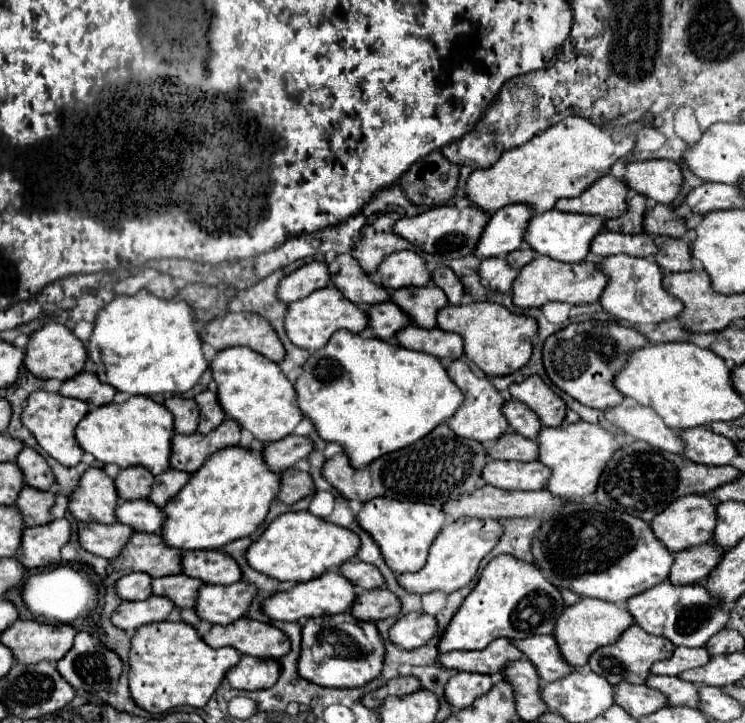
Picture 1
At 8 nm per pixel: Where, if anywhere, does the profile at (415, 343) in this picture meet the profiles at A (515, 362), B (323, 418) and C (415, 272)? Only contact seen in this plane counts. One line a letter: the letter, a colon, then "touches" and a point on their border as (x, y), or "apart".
A: touches (455, 333)
B: touches (416, 350)
C: apart

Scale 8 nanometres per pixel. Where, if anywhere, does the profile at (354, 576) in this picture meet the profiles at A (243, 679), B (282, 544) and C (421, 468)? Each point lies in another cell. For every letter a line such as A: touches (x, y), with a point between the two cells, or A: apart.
A: apart
B: touches (346, 561)
C: apart

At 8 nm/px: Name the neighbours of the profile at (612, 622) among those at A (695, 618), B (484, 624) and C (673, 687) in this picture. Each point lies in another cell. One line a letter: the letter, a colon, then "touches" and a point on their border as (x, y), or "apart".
A: touches (630, 613)
B: touches (557, 619)
C: apart

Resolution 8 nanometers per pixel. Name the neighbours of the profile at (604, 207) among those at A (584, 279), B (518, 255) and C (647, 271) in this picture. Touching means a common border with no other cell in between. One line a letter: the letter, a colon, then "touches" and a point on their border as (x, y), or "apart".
A: apart
B: apart
C: apart

